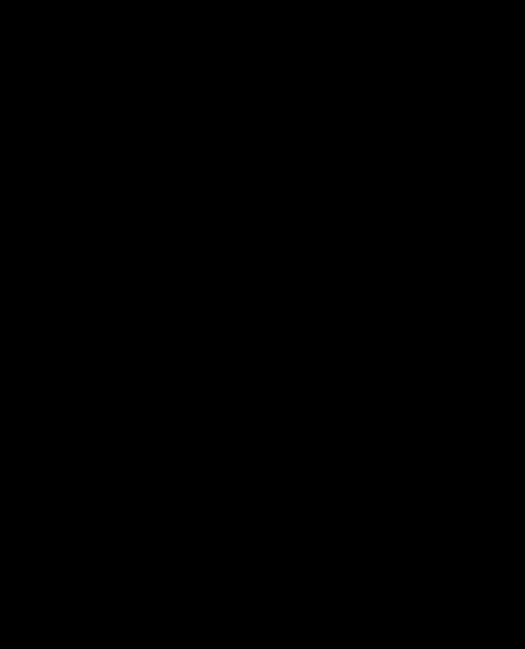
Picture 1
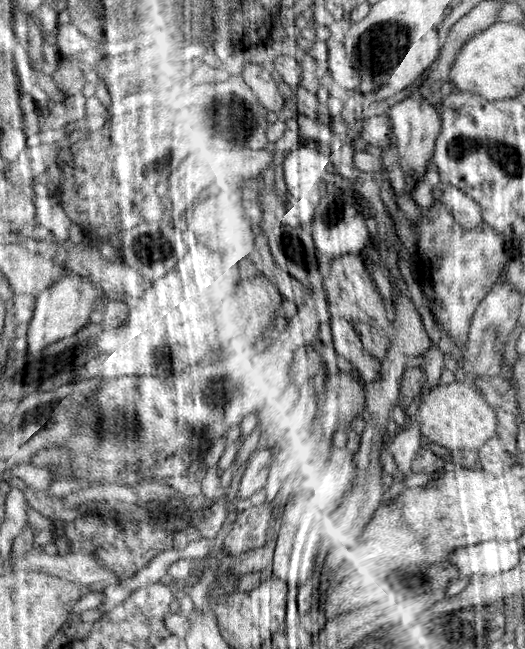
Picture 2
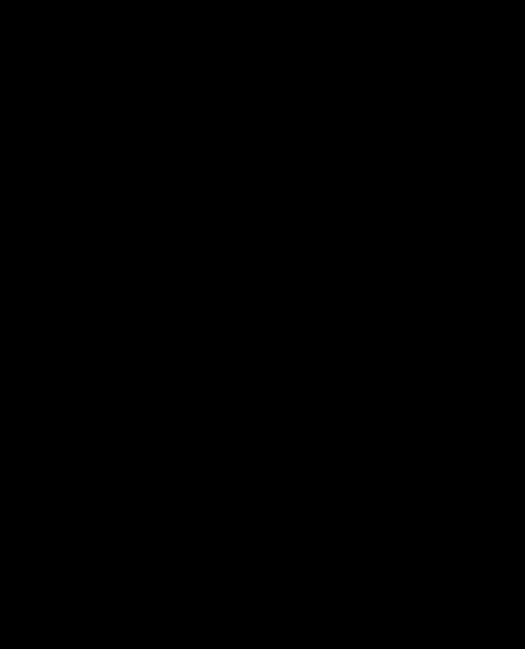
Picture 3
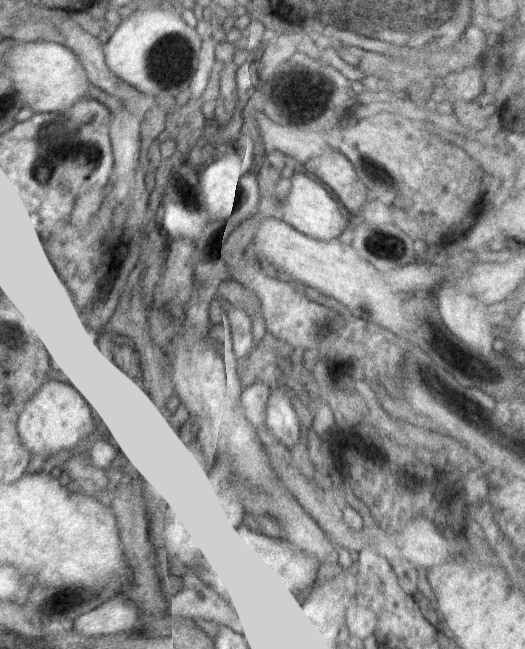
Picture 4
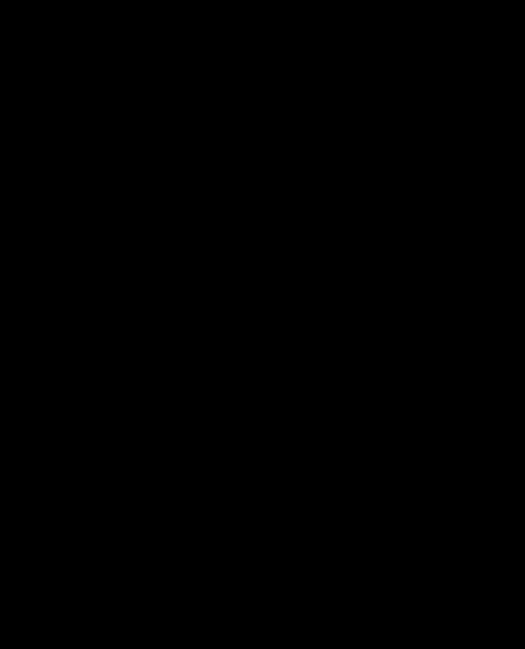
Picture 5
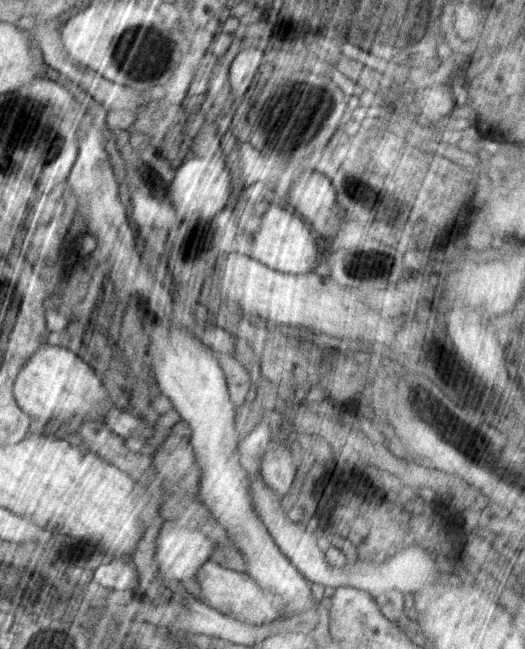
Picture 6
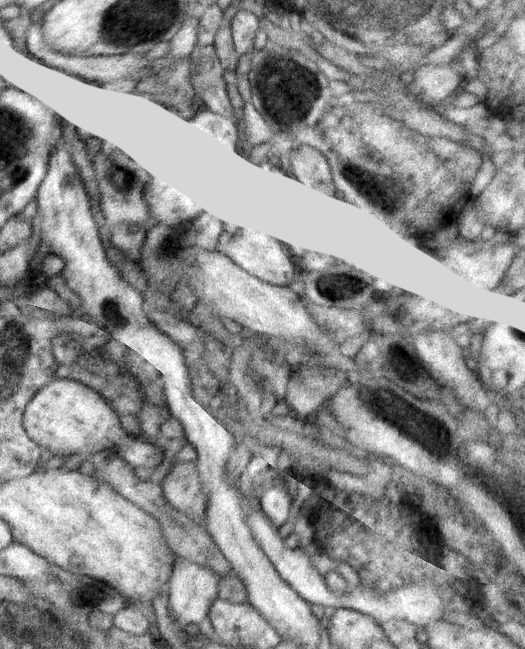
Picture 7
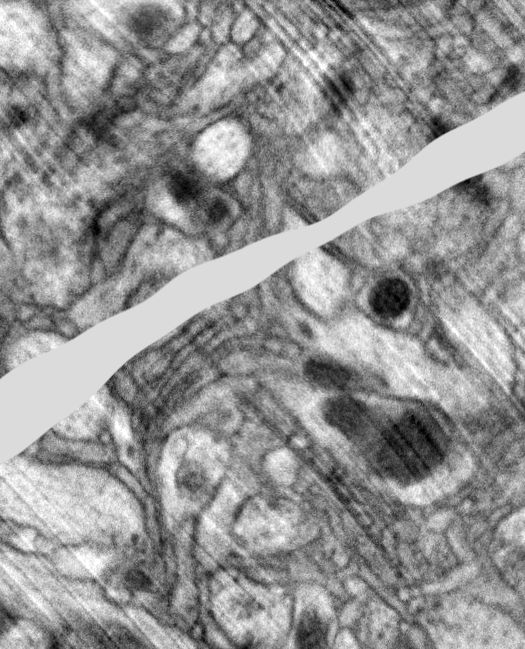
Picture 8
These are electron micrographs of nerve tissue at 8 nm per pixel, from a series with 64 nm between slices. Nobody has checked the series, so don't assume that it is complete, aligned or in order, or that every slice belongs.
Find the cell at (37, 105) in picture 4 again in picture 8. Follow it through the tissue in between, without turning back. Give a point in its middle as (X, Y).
(14, 33)

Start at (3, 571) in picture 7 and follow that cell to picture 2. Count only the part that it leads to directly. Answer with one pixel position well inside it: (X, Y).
(490, 558)

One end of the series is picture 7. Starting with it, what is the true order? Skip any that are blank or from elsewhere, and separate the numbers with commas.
7, 6, 4, 2, 8

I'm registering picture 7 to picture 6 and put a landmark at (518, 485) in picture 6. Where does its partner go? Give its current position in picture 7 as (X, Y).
(487, 486)

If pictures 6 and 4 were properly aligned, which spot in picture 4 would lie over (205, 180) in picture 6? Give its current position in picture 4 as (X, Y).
(225, 183)

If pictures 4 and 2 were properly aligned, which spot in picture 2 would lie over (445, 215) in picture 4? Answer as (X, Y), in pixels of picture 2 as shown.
(92, 205)

